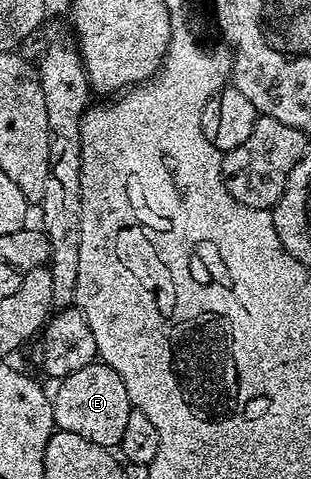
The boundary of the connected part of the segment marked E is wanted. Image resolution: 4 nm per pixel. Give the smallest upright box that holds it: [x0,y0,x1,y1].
[51,362,134,449]

